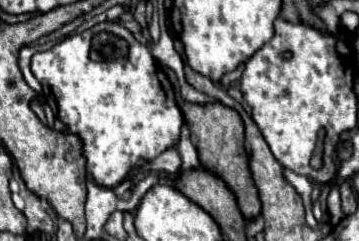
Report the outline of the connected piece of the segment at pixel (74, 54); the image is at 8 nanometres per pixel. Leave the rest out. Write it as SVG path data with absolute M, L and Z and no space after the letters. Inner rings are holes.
M99 23L63 39L47 51L35 53L31 71L43 85L47 105L67 129L83 141L87 171L95 183L103 187L119 185L131 169L141 165L139 161L149 161L179 141L183 115L169 79L159 69L149 49L119 23ZM97 33L111 33L127 41L127 57L103 57L101 61L93 61L89 53Z

